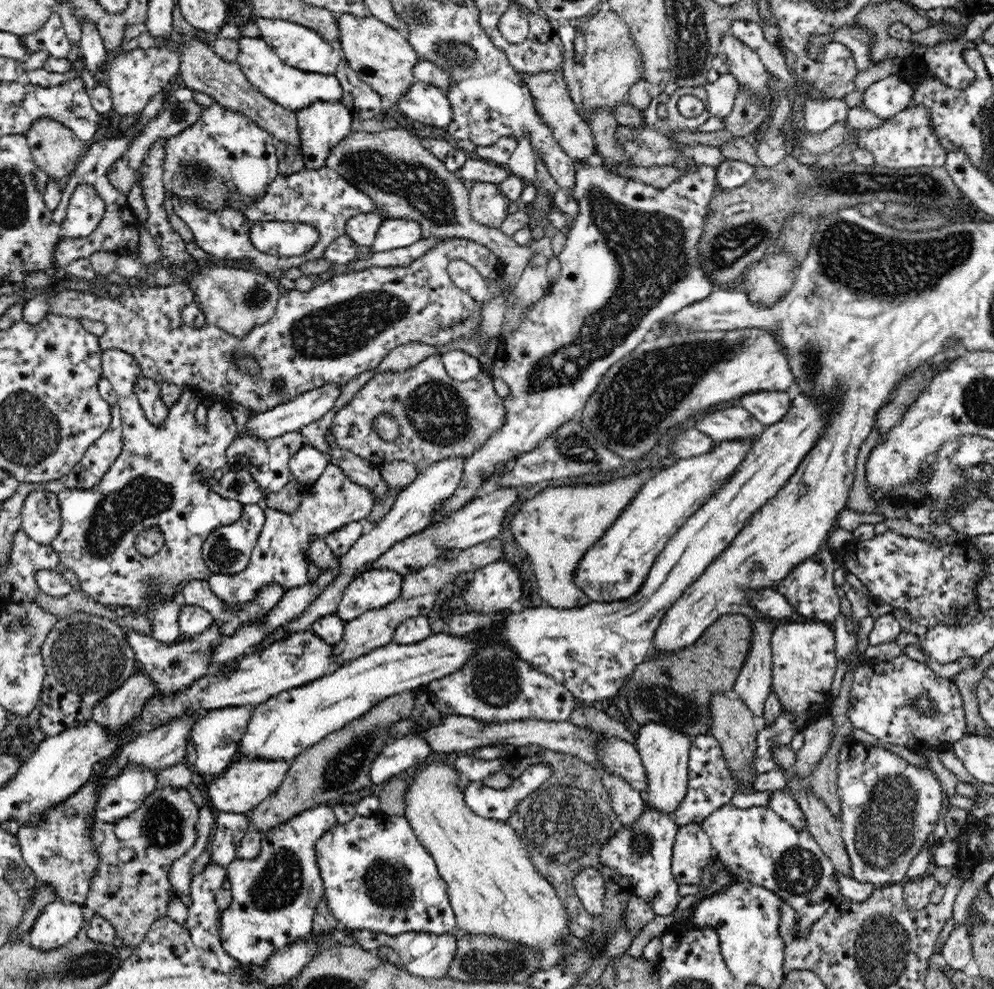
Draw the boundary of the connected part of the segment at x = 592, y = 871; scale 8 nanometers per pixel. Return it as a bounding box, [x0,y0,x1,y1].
[572,866,606,917]

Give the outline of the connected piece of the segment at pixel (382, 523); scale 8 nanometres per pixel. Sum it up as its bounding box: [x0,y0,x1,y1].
[245,458,466,654]

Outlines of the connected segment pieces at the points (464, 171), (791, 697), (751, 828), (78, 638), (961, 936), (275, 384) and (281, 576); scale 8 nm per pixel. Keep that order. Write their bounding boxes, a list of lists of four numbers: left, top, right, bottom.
[[457,155,510,184],[772,620,838,733],[701,804,841,938],[38,613,139,737],[940,924,973,971],[48,238,502,412],[207,463,374,608]]

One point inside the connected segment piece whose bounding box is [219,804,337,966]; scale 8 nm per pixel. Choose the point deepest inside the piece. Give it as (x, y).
(275, 895)

